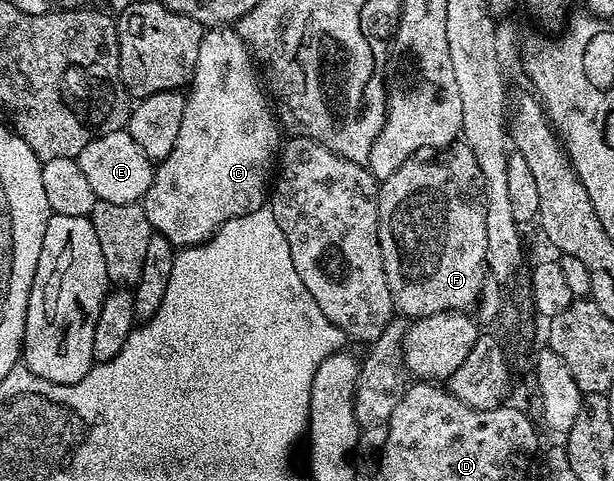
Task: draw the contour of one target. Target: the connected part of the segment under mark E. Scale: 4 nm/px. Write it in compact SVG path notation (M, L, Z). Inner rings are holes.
M129 129L108 132L108 136L94 138L84 152L80 152L76 161L80 164L80 172L92 184L92 192L96 192L99 202L112 204L128 204L129 202L141 203L143 196L154 179L155 163L144 156L140 144L132 140Z

